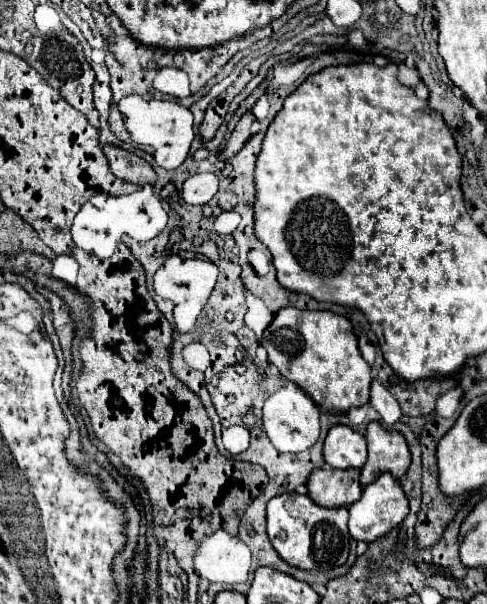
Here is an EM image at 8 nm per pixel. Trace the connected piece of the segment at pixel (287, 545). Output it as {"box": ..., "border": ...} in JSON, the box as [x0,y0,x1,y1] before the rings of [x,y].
{"box":[268,492,350,570],"border":[[[286,492],[268,502],[268,538],[278,556],[302,570],[332,570],[346,562],[350,552],[348,510],[318,506],[310,496]]]}

